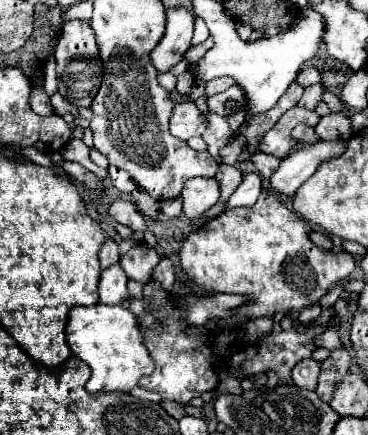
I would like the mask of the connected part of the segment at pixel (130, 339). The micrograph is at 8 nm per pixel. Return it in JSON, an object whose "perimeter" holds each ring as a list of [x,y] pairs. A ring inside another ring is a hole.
{"perimeter":[[[96,304],[90,308],[72,308],[66,326],[66,340],[74,356],[84,360],[92,376],[86,384],[90,394],[96,392],[130,392],[138,386],[142,376],[154,372],[154,360],[144,346],[142,332],[134,314],[124,306]]]}

